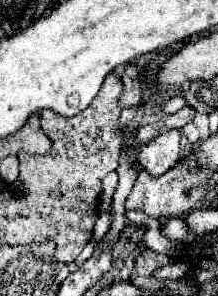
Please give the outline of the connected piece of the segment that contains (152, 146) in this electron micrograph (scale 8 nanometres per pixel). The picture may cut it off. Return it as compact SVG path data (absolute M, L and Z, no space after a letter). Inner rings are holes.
M179 129L163 131L153 143L145 143L141 149L141 165L147 173L159 177L169 171L181 159L181 133Z

